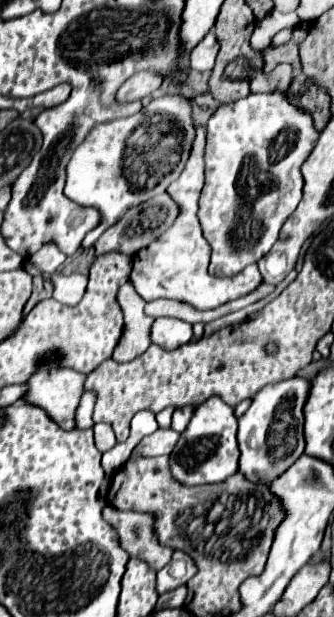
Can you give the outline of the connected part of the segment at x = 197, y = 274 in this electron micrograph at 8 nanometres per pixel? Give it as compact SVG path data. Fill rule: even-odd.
M196 125L196 141L192 145L192 153L186 163L186 169L182 171L178 181L174 181L168 187L168 193L180 207L180 215L164 235L160 235L156 241L152 241L148 247L140 249L134 255L134 269L132 269L130 281L134 283L136 291L146 301L152 301L158 297L168 297L168 299L186 301L192 307L204 311L204 309L214 309L232 299L238 299L262 283L258 265L248 265L242 273L226 277L226 279L210 277L206 271L210 261L211 248L202 235L200 221L196 217L198 197L200 197L200 191L204 185L204 143L206 143L206 127Z

